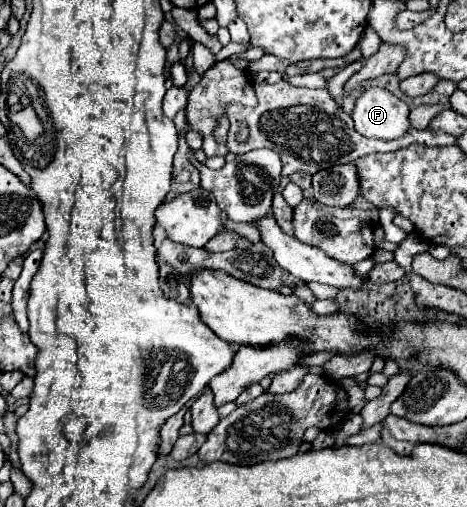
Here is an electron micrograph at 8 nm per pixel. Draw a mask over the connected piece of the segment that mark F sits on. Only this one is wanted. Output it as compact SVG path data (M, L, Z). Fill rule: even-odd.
M370 87L356 99L352 119L364 137L398 139L410 127L408 111L408 105L388 89Z

